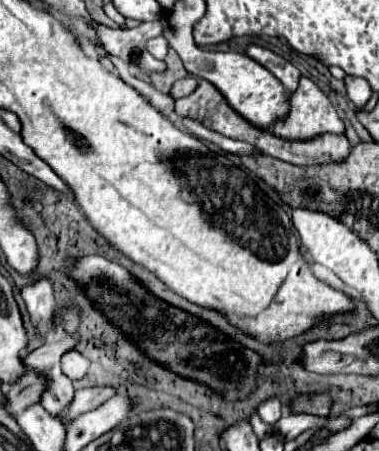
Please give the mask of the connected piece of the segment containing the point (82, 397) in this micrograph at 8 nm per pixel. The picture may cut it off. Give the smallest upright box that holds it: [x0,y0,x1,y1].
[63,387,117,421]

